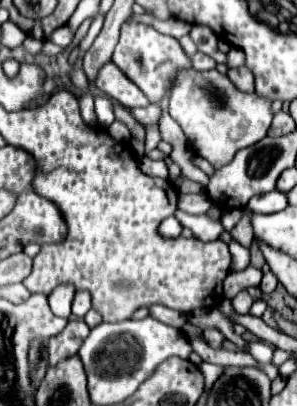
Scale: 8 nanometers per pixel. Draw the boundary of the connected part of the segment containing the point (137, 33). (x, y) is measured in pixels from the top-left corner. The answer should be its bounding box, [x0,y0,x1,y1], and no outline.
[112,22,190,102]

